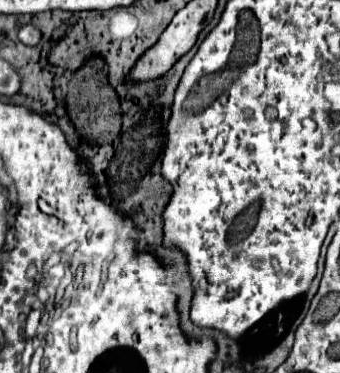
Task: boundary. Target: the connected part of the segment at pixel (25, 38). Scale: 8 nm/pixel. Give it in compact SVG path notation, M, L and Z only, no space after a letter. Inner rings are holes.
M31 23L20 26L19 28L18 38L27 46L36 46L40 42L41 37L40 30Z

